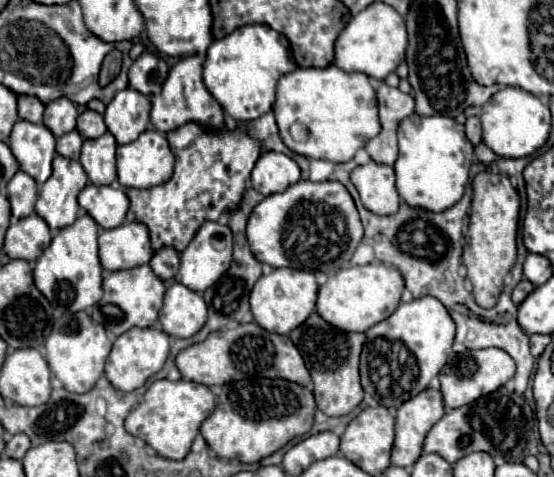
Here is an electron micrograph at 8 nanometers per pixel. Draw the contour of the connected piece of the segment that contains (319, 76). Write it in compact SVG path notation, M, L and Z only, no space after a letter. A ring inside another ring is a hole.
M328 65L324 69L306 67L286 73L286 77L278 81L274 115L282 141L294 153L308 159L328 159L334 163L350 161L368 139L380 133L376 91L370 87L368 75L346 73L336 65ZM292 119L298 119L306 125L308 139L304 143L298 143L288 135Z

